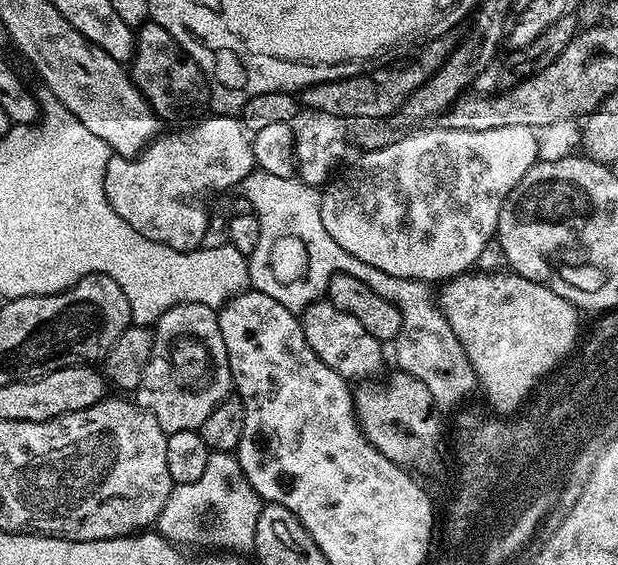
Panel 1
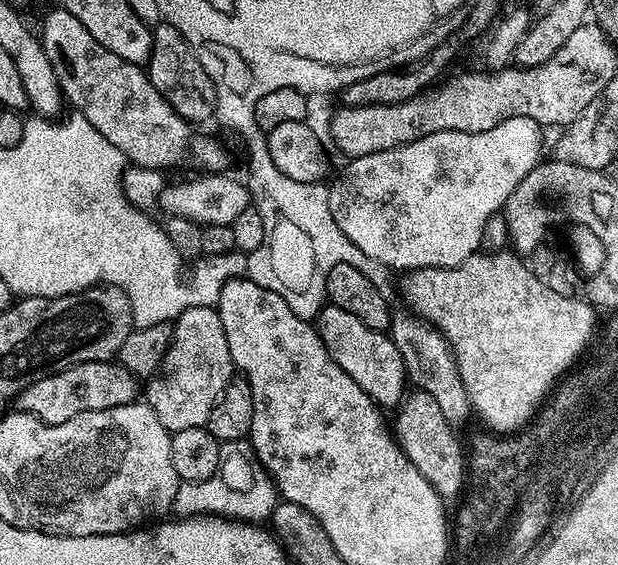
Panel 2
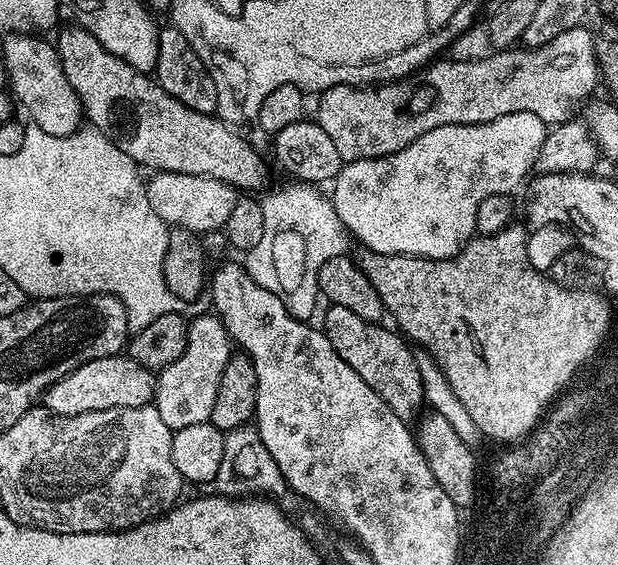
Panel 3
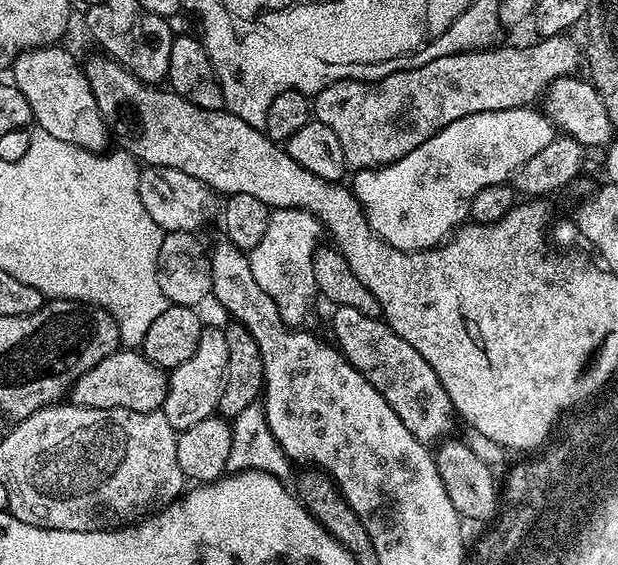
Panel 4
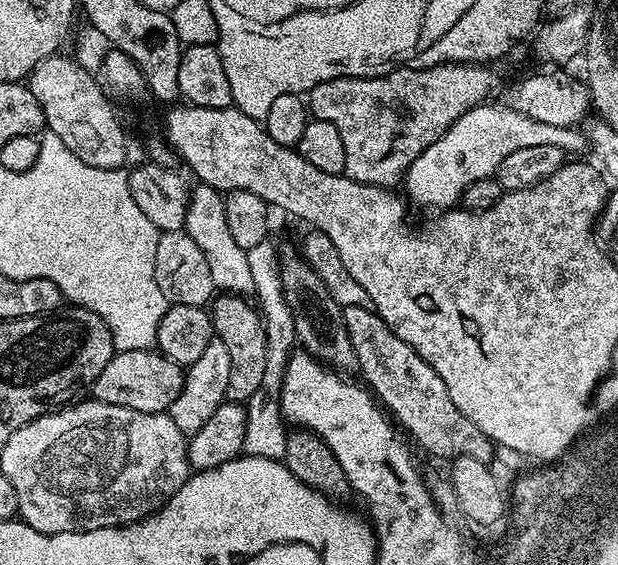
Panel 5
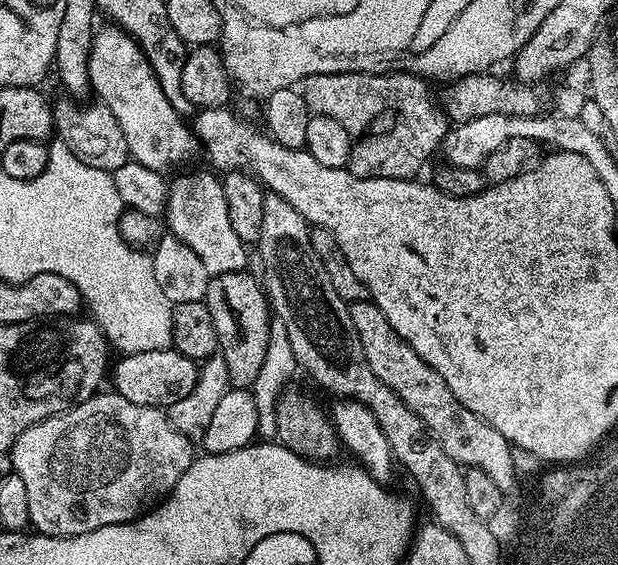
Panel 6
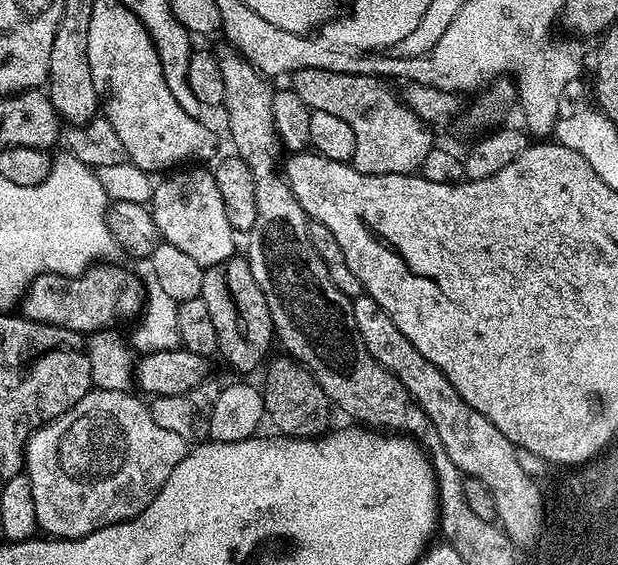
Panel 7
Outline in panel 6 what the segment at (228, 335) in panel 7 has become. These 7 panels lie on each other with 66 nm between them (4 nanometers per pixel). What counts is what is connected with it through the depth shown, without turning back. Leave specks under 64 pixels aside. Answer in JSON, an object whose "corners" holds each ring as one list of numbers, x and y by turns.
{"corners":[[248,270,221,272,208,281,203,301,214,318,214,334,219,355,224,355,224,368,228,371,228,384,234,388,251,389,266,355,270,327,270,305,261,281]]}

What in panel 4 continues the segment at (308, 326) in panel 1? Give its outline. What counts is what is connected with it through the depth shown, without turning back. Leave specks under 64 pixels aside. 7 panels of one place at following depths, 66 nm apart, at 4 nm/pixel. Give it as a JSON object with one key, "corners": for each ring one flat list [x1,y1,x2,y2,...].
{"corners":[[342,306,333,311,332,332,336,335,334,339,335,347,340,349,341,354,390,402,390,410,402,418,402,426,414,434,422,443,431,445,441,438,447,437,454,421,454,409,446,390,438,382,438,374,394,330,389,324,385,324,383,319,375,320,366,314,361,314,358,310,353,310,351,306]]}

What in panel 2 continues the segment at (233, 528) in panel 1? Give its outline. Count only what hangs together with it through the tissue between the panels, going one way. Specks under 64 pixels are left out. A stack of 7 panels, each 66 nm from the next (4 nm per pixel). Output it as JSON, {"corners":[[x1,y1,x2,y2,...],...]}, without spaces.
{"corners":[[247,439,230,440,223,445,218,470,205,480,181,483,176,492,174,512,177,517,218,516,241,522,264,522,278,503,276,485,255,459]]}

